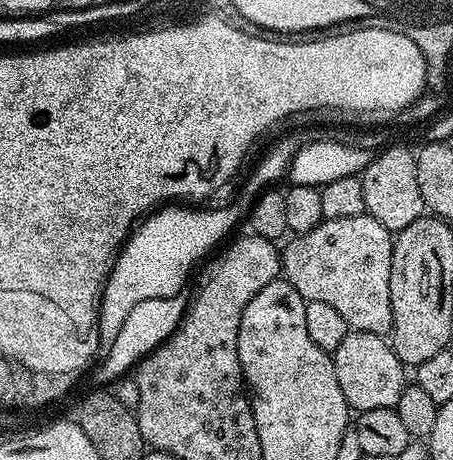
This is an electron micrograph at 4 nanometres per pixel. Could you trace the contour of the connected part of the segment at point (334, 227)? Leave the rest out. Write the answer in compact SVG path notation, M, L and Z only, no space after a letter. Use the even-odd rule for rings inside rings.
M366 214L355 218L324 219L319 226L315 226L315 230L294 235L292 239L281 252L281 270L284 279L306 302L330 304L354 332L384 337L392 333L391 258L394 233L388 232L379 222L375 222L375 218Z

